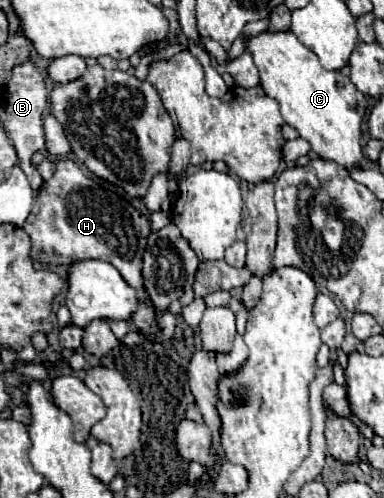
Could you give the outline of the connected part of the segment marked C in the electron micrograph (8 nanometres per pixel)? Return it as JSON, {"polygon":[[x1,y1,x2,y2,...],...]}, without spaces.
{"polygon":[[263,31,261,35,247,39,245,45,259,69,263,91,277,99,285,123,309,141,311,151,325,161,343,165,349,171,361,169,361,161,365,161,361,147,361,121,367,113,367,99,363,93,357,93,349,77,339,71,323,69,317,55,301,45,291,31]]}

